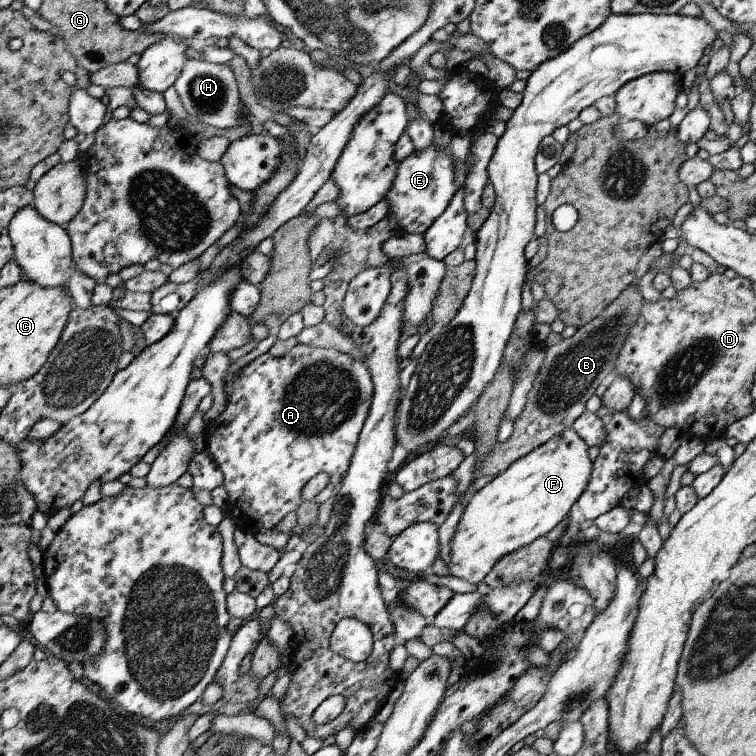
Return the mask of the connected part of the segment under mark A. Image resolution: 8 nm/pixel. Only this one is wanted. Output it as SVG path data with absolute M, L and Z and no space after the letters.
M299 342L283 356L272 356L269 352L262 354L249 362L239 372L238 376L228 376L225 384L225 393L227 396L226 409L216 419L211 420L205 425L205 450L210 453L210 456L222 471L223 485L229 496L225 509L227 509L227 513L234 520L238 529L249 531L253 535L256 535L257 532L262 532L262 530L275 528L286 514L296 510L303 503L302 496L300 495L302 488L306 486L306 482L312 476L316 476L319 472L329 474L329 482L312 500L320 504L327 501L331 496L335 496L353 457L359 434L367 419L373 397L373 382L368 367L362 361L354 360L338 349L314 348L313 346Z

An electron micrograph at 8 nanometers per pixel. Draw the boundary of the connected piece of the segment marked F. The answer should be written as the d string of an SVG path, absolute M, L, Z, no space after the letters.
M567 426L548 442L515 460L504 472L497 474L493 480L476 491L460 516L450 544L450 562L447 564L450 575L466 580L468 584L478 584L486 578L495 562L534 542L536 538L544 537L566 518L572 504L584 492L591 477L593 460L588 458L588 448L585 440L580 438L572 427Z

